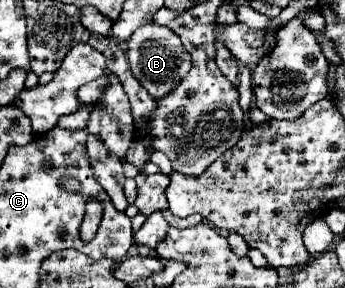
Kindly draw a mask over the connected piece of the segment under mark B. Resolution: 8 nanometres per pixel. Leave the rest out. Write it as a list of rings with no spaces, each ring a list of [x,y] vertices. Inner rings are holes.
[[[145,24],[133,32],[131,40],[127,40],[127,58],[131,62],[133,76],[155,100],[175,90],[191,68],[189,54],[183,50],[179,36],[175,36],[169,28],[157,24]]]

